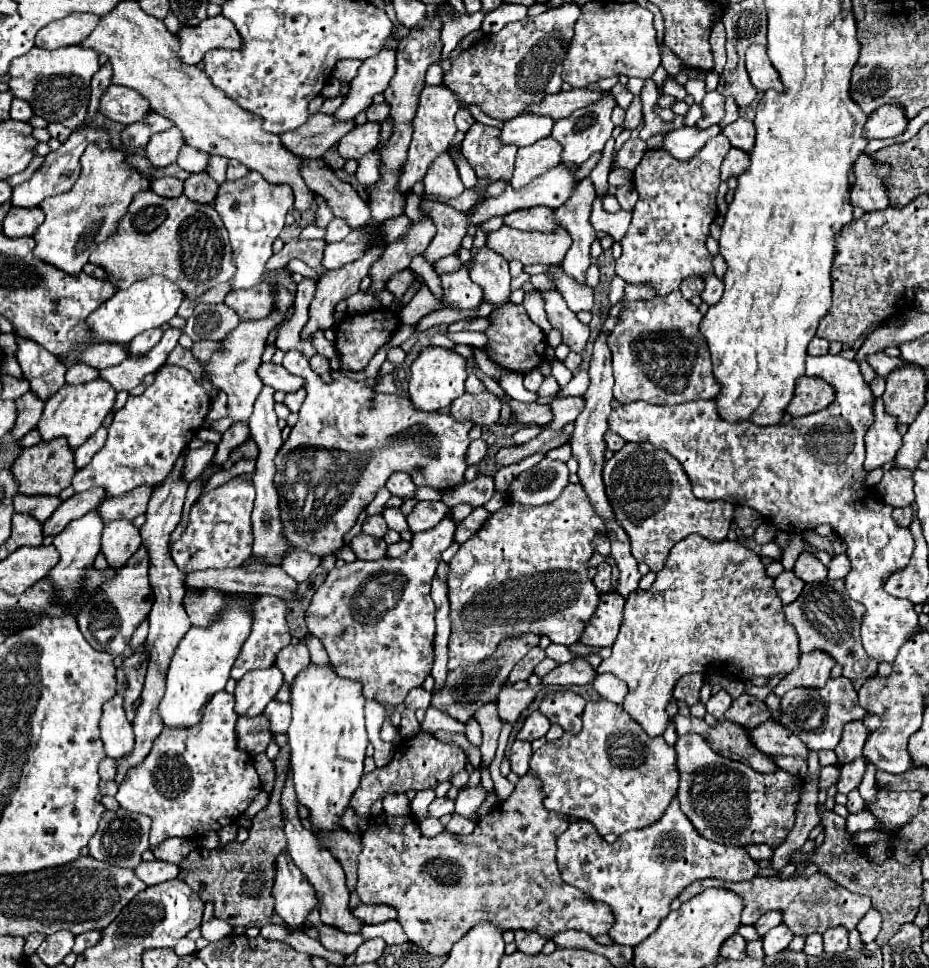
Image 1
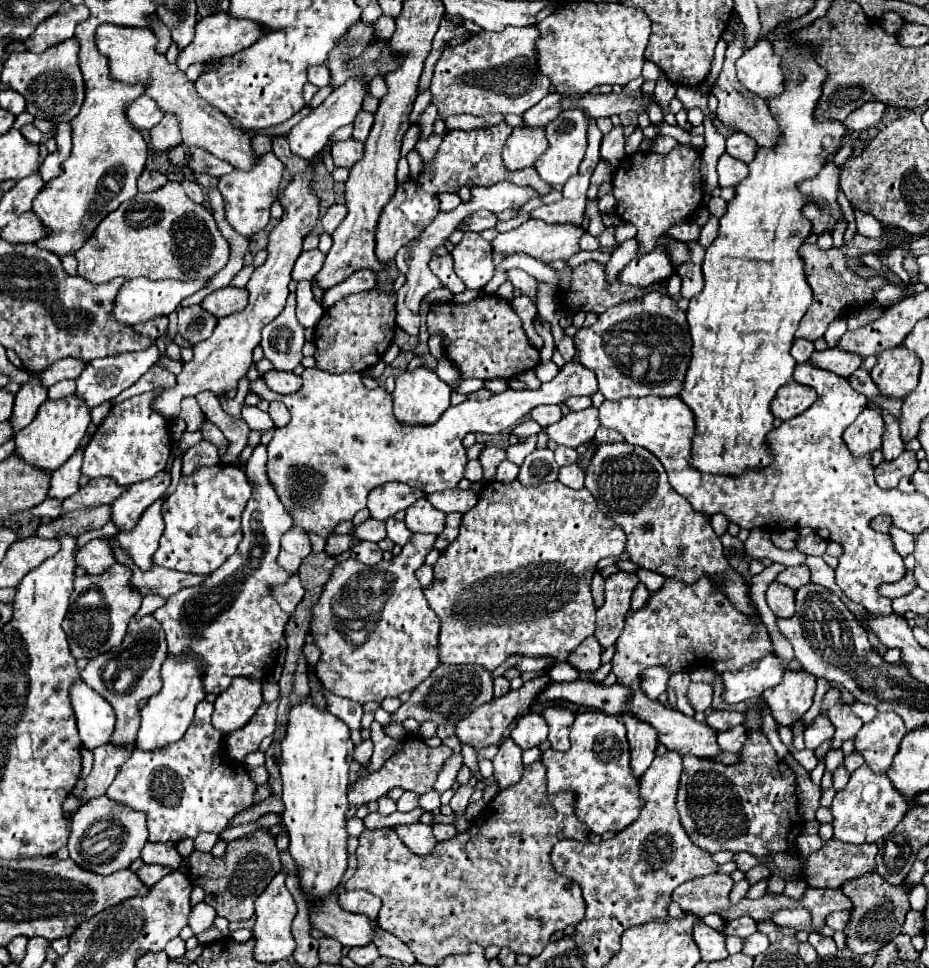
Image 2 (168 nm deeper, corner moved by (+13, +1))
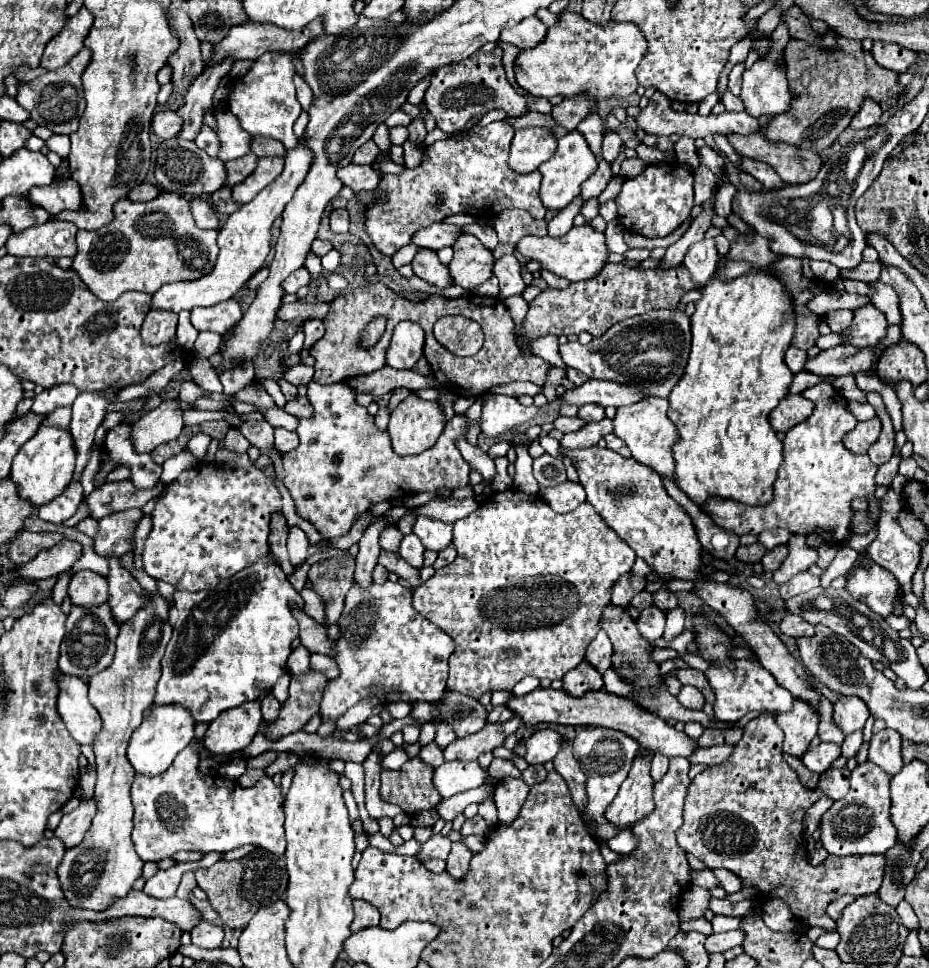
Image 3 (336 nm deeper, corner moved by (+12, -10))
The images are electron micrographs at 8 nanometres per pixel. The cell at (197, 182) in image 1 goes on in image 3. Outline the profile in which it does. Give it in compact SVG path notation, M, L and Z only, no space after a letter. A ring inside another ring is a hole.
M193 198L191 200L191 210L193 210L195 222L197 222L199 228L213 228L213 230L219 230L221 228L219 218L217 218L217 212L203 198Z

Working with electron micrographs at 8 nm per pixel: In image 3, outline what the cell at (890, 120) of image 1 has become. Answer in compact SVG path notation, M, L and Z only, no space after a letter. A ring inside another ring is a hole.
M865 98L859 112L851 120L851 128L853 130L871 128L871 126L875 126L879 122L879 118L881 118L881 106L877 102L873 102L871 98Z

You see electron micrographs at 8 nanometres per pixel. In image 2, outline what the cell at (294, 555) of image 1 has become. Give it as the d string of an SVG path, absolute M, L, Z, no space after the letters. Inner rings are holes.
M292 527L290 531L286 531L286 535L282 537L282 549L278 555L278 565L288 571L288 573L298 573L298 567L302 563L302 559L310 553L310 541L308 535L302 529Z

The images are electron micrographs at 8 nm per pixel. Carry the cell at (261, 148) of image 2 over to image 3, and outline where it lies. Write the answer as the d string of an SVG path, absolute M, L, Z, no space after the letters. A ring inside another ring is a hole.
M245 154L237 160L231 160L231 162L225 162L225 172L227 172L227 178L225 178L225 184L227 188L233 188L237 184L241 184L253 170L255 170L255 162L257 158L253 154Z

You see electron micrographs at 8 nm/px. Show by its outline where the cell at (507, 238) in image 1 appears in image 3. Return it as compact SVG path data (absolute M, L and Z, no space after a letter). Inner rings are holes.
M589 224L571 228L561 238L523 236L521 242L517 244L517 250L527 260L541 262L541 268L547 268L553 274L567 278L569 282L579 282L579 280L595 278L603 270L603 266L607 264L607 256L609 256L609 250L607 250L607 244L605 244L605 236L601 232L597 232L597 230L593 230Z

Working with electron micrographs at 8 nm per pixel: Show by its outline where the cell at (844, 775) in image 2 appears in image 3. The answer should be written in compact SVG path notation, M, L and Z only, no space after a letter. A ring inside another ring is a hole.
M761 714L759 718L751 720L743 730L745 730L745 734L743 734L741 742L733 746L733 752L731 752L731 756L729 756L725 762L721 762L721 764L717 764L717 766L711 766L711 768L707 768L705 772L701 772L701 774L697 774L697 776L693 778L693 782L691 782L691 786L689 786L689 792L687 792L687 798L685 798L683 824L681 824L681 828L677 830L677 834L675 834L675 836L677 836L677 844L679 844L685 852L689 852L689 854L693 854L695 858L699 858L709 870L713 870L713 868L727 868L727 870L731 870L733 874L737 874L737 876L741 878L741 886L743 886L743 888L759 888L757 892L761 894L761 898L781 898L781 900L785 900L785 904L791 908L791 912L795 914L795 918L797 918L799 922L803 922L803 924L807 924L807 926L821 926L821 928L825 928L827 932L835 932L836 923L833 922L833 920L827 916L827 912L825 912L825 908L829 906L829 902L833 902L835 898L839 898L839 896L843 896L843 894L863 896L863 894L875 894L875 892L879 892L881 882L883 882L883 872L885 872L885 856L838 857L829 855L823 863L817 866L807 864L807 850L805 850L805 840L803 840L803 816L805 816L805 812L807 812L823 794L829 796L831 800L843 798L843 796L849 792L849 770L847 770L847 768L829 768L829 770L825 770L825 772L821 774L817 788L815 788L815 790L807 790L807 788L799 782L795 770L783 760L783 748L781 748L781 746L783 746L783 730L777 726L775 718L771 718L769 714Z

